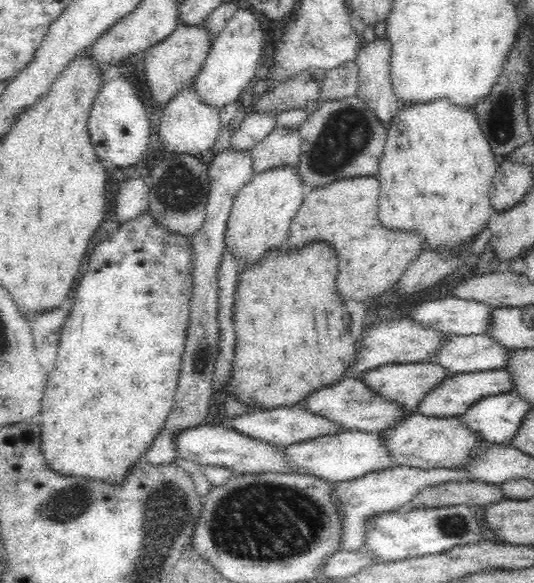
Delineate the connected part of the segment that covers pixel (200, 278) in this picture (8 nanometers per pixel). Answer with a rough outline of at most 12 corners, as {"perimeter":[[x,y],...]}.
{"perimeter":[[251,153],[208,163],[203,228],[189,238],[188,326],[174,404],[144,454],[173,465],[206,424],[218,360],[218,267]]}

